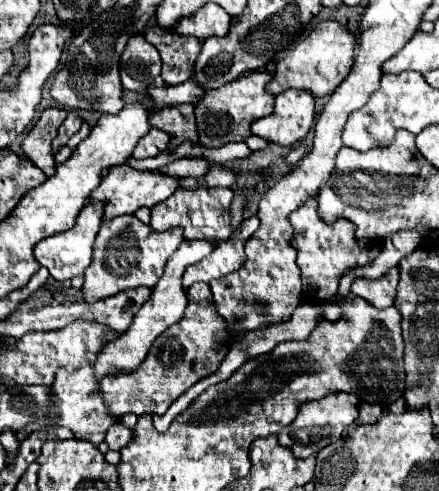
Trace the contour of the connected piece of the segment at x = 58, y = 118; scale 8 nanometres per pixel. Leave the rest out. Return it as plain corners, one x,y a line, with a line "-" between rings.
46,108
38,120
38,124
26,134
22,142
22,150
28,160
32,160
46,176
52,176
54,170
54,160
50,152
50,144
54,136
58,134
60,124
66,118
66,110
60,108

